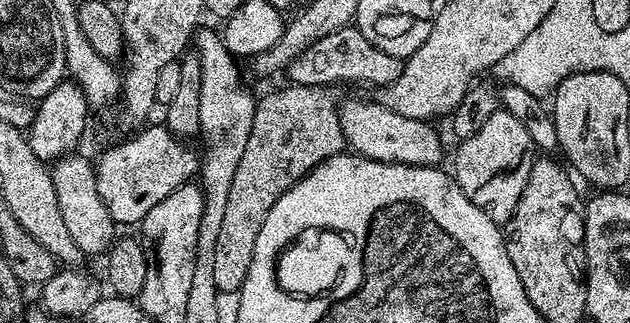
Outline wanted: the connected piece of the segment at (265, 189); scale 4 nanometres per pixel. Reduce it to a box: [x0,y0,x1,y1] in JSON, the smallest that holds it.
[215,85,347,292]

